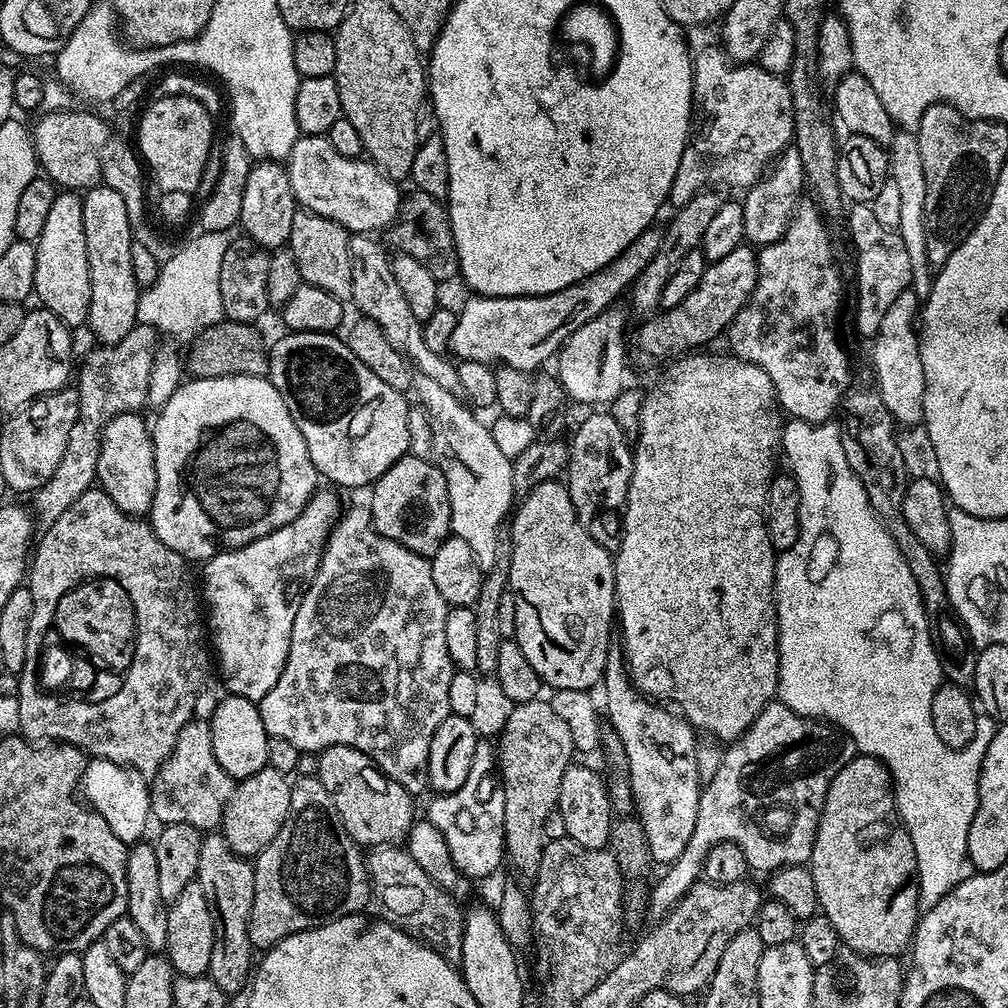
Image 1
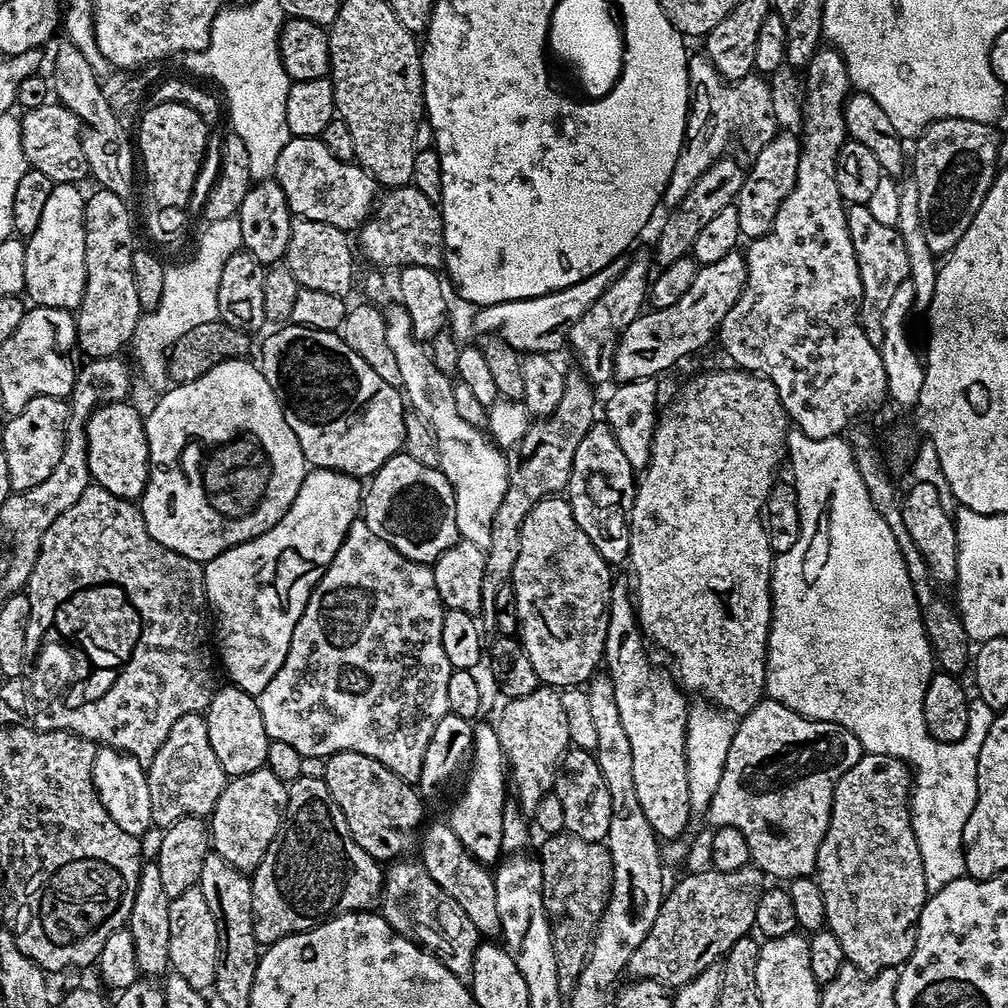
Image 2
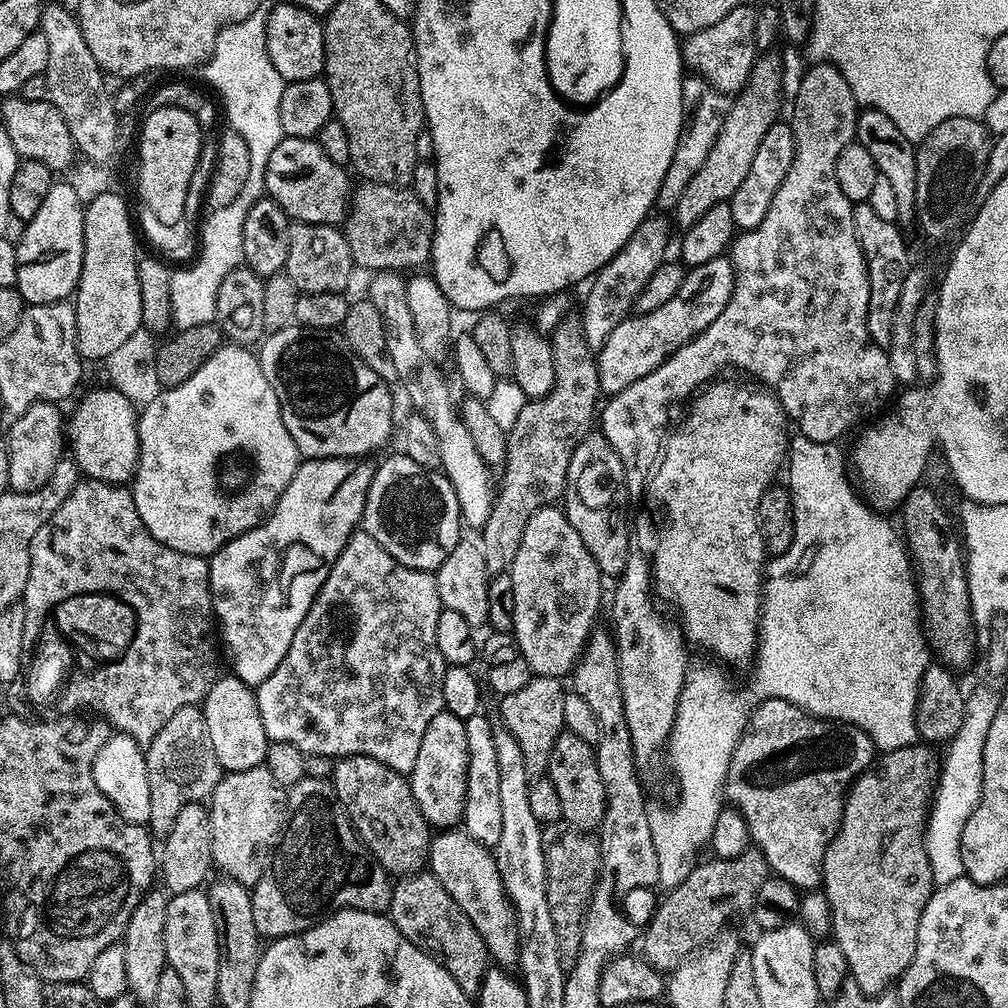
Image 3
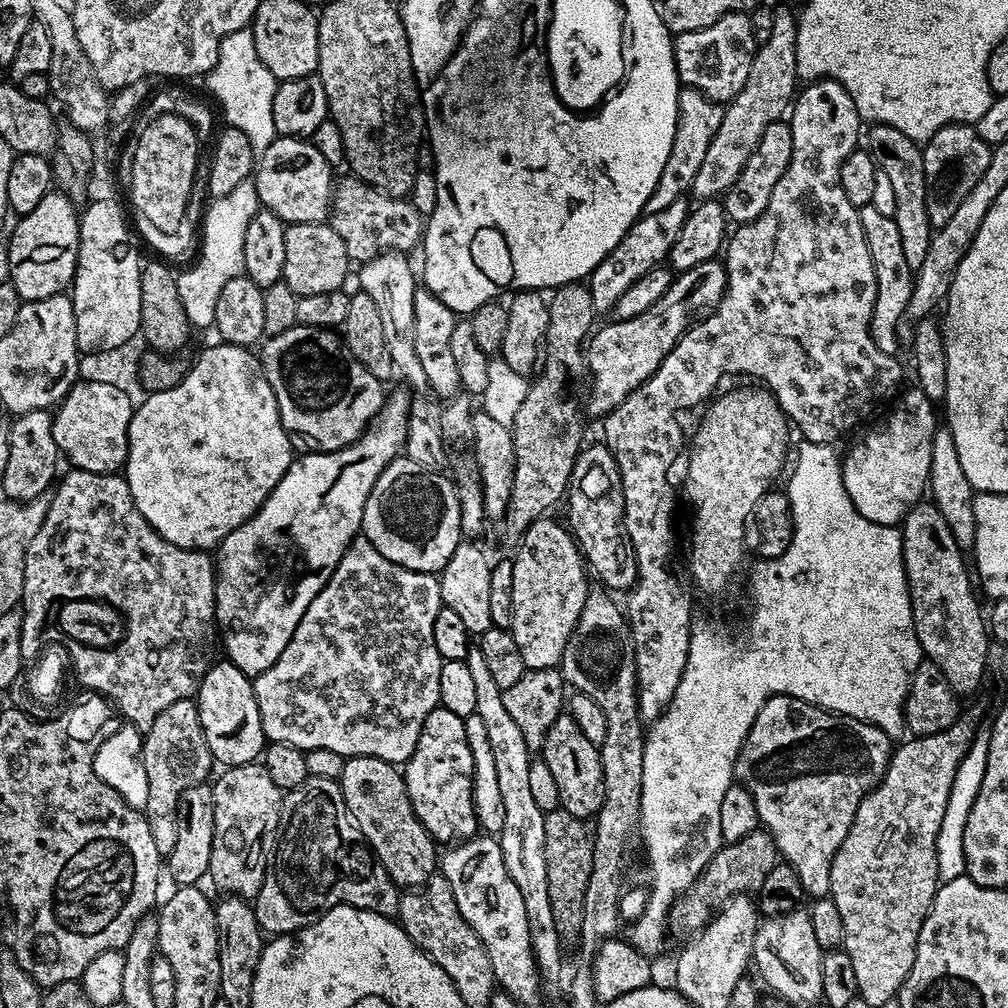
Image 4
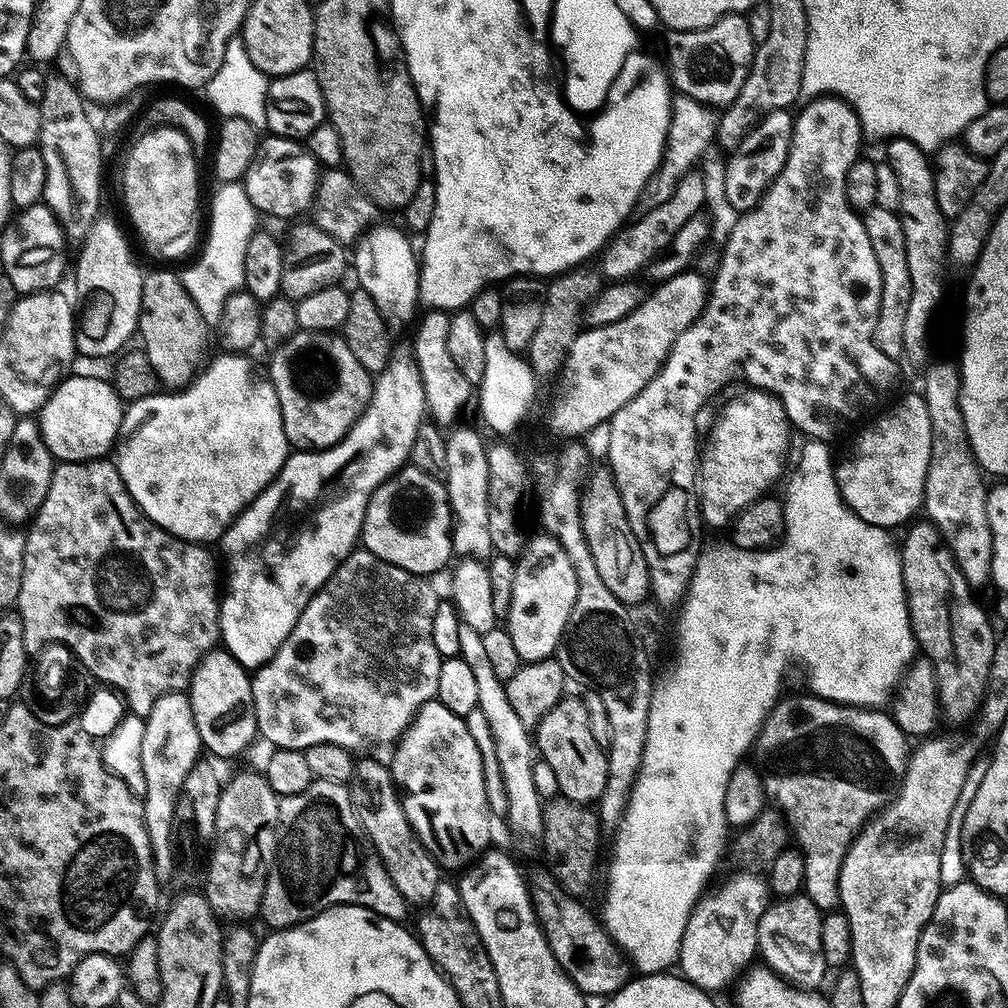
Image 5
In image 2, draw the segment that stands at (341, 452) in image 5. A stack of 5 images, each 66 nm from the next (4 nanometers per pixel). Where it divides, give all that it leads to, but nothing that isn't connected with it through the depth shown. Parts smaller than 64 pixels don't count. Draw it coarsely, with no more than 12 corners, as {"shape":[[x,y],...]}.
{"shape":[[312,468],[278,526],[203,565],[218,660],[258,698],[362,484]]}

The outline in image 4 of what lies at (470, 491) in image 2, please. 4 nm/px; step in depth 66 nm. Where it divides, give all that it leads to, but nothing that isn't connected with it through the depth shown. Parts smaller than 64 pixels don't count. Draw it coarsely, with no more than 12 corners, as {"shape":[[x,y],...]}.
{"shape":[[409,257],[363,261],[359,291],[370,294],[398,376],[427,389],[414,350],[418,276]]}

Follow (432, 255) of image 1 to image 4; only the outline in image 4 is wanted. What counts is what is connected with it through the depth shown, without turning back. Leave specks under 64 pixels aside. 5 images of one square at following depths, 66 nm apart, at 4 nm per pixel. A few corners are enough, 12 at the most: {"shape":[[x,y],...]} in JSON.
{"shape":[[337,179],[330,223],[349,261],[411,253],[426,232],[411,199]]}

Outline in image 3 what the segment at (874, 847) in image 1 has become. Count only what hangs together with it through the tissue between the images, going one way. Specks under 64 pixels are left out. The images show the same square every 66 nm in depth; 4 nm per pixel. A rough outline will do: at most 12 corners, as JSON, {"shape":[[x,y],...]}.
{"shape":[[938,756],[857,776],[824,855],[832,936],[867,996],[916,956]]}

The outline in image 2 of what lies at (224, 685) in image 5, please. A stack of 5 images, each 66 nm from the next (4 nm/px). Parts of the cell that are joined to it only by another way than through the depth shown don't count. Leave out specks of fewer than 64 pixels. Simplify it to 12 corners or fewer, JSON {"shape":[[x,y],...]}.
{"shape":[[217,687],[210,746],[231,778],[265,767],[259,699]]}

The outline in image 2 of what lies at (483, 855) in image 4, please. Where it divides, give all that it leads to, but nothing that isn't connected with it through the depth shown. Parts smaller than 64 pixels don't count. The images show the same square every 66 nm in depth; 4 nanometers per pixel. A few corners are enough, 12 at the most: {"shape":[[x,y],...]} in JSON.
{"shape":[[447,822],[418,841],[419,863],[466,910],[499,937],[493,873]]}

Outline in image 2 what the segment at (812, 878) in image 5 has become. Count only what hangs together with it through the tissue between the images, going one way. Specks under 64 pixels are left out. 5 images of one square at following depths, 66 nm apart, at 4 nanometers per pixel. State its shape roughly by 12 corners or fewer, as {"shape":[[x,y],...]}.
{"shape":[[765,698],[735,725],[713,829],[812,876],[862,749]]}

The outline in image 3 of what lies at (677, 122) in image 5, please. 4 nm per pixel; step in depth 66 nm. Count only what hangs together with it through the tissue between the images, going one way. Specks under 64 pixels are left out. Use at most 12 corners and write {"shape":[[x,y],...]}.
{"shape":[[685,75],[686,123],[656,208],[675,209],[728,116],[730,100]]}

